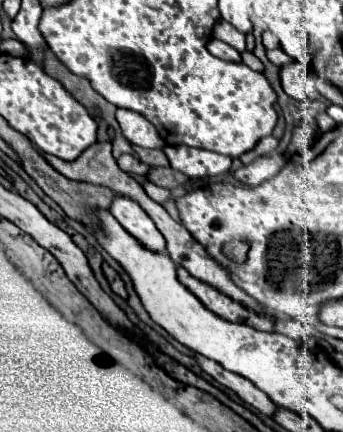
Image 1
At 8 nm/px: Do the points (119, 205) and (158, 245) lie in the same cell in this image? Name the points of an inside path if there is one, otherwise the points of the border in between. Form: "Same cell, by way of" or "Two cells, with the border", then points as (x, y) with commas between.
Same cell, by way of (122, 220)

